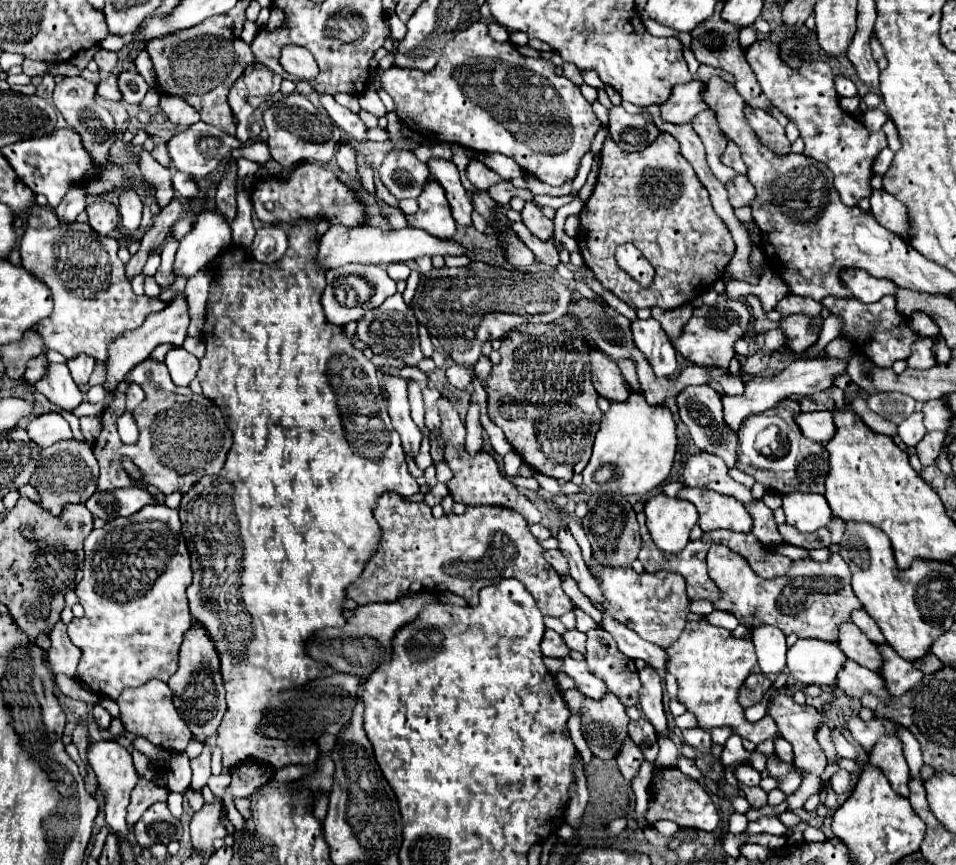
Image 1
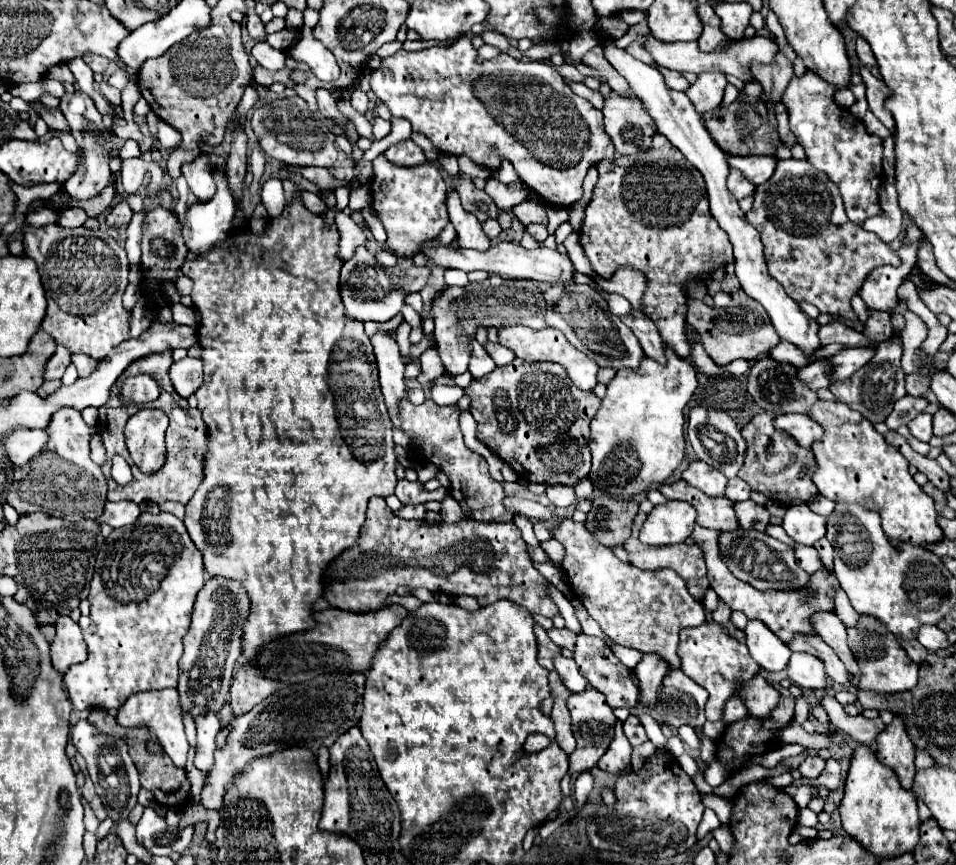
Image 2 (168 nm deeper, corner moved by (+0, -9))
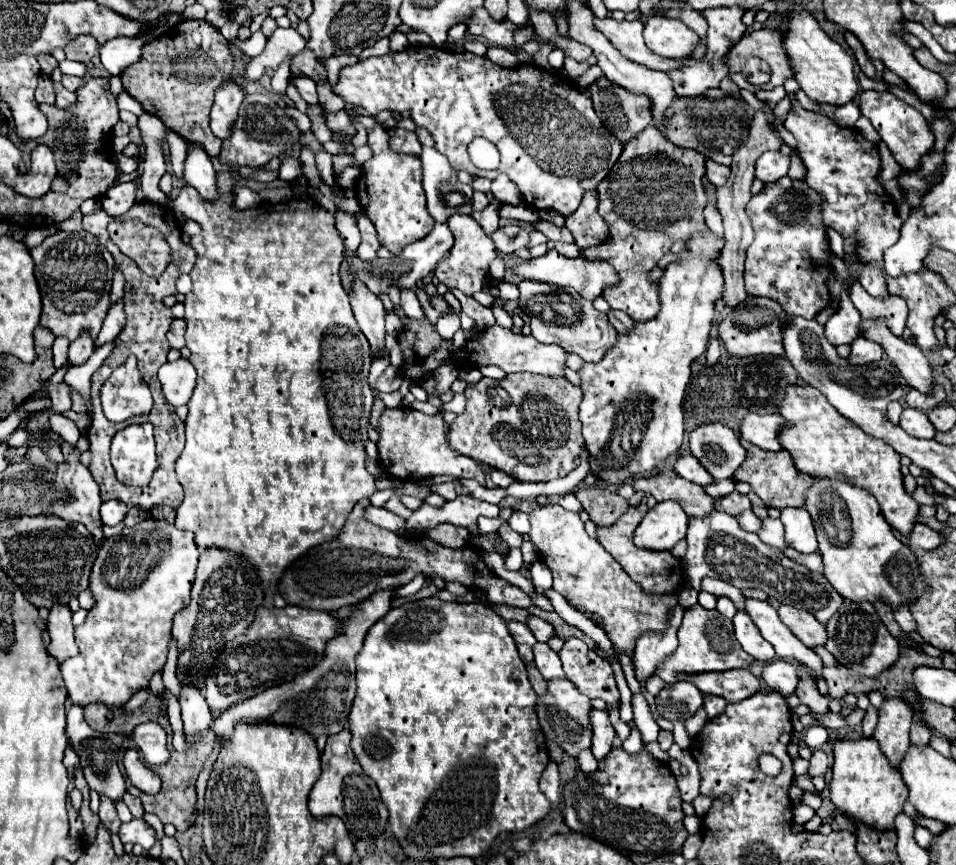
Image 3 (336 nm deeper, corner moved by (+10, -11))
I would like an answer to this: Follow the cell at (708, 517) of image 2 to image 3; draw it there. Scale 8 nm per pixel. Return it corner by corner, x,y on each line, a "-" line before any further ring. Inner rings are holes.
666,469
654,477
636,477
632,481
636,491
650,493
658,503
660,501
676,501
686,511
688,517
704,517
714,509
714,499
706,495
706,491
676,475
676,471

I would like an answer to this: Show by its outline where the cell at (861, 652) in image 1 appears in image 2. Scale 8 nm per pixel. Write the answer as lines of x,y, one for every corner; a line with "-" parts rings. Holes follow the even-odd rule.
818,613
818,617
814,617
814,629
838,653
838,657
842,657
846,669
850,669
850,673
854,675
854,681
858,683
862,677
862,671
856,657
852,655
852,649
848,647
846,627
836,617
836,613

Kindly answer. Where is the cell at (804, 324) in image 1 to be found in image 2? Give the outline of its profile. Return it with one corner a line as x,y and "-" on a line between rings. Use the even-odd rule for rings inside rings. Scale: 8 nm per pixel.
836,321
822,325
818,329
818,337
822,345
828,345
828,343
842,343
846,347
868,347
870,345
870,339
864,333
858,333
846,327
844,323
836,323

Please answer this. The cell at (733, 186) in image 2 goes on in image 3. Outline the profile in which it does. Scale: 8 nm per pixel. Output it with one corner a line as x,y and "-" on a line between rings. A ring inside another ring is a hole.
710,159
706,161
706,179
708,179
714,187
722,187
722,185
726,183
728,175
730,175
730,167
718,165
718,163
710,161

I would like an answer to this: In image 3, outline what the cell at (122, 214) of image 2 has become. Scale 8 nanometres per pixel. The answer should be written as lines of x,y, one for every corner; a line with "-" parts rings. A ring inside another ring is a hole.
136,181
110,187
102,197
104,211
110,213
112,217
120,217
122,213
126,213
136,203
136,189
138,189

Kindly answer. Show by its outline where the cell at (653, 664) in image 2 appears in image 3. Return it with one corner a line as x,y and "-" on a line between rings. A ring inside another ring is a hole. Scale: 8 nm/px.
676,605
668,613
670,627
666,631
648,631
636,641
634,649
634,665
636,665
636,679
648,679
656,667
678,647
676,631
682,623
684,607

